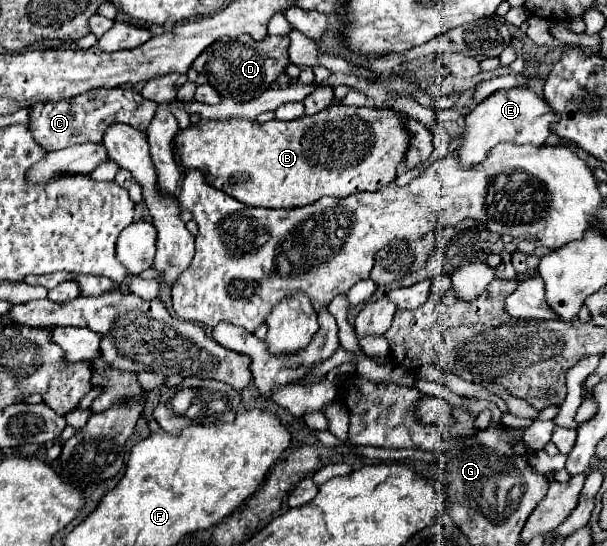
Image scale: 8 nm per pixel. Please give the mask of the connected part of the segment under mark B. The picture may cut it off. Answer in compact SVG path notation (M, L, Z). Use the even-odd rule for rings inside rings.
M331 105L311 117L303 115L295 121L267 121L257 123L253 119L231 121L199 121L187 129L179 129L173 141L179 153L179 165L183 171L197 169L203 173L207 185L229 193L229 197L249 205L265 209L293 209L309 205L321 197L349 197L363 191L379 191L383 185L395 181L395 169L403 163L409 133L403 117L393 109L375 107L347 107Z

